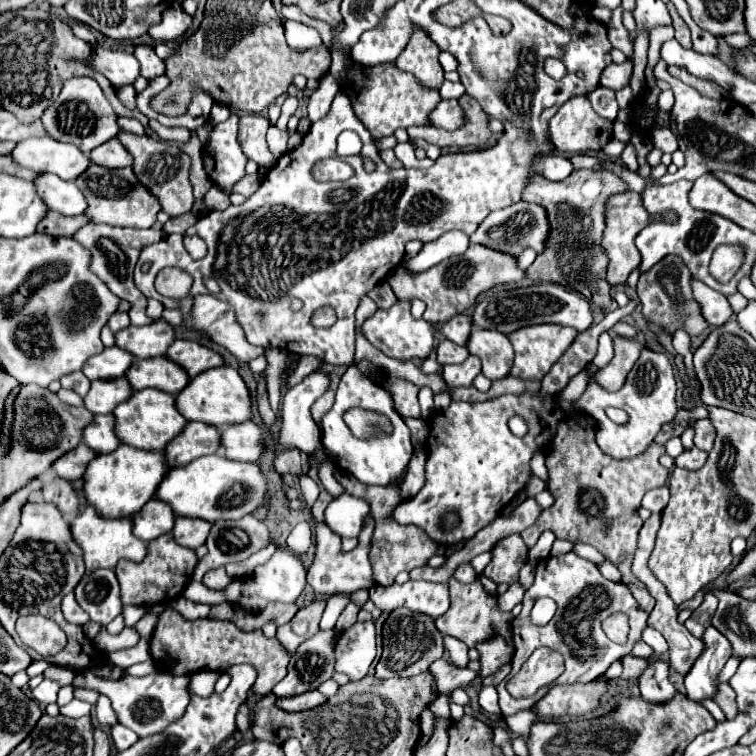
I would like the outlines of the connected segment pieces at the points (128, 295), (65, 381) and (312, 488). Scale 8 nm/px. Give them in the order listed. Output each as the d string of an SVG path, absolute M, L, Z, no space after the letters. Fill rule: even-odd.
M89 223L85 227L81 227L73 239L79 241L83 247L87 247L93 255L91 259L91 271L107 283L107 287L121 299L129 301L133 307L129 311L131 325L149 325L153 323L147 315L145 315L145 307L147 307L147 299L143 297L143 293L139 293L139 289L133 283L133 269L137 263L137 257L141 253L143 247L159 241L163 237L161 229L135 229L135 227L113 227L113 225L99 225L99 223Z
M77 371L77 373L69 373L69 375L61 377L61 387L65 387L65 389L73 389L77 395L85 397L85 395L87 395L87 389L89 389L89 379L87 379L81 371Z
M301 475L301 495L303 495L303 501L305 501L305 511L311 513L315 497L319 495L319 485L309 475Z

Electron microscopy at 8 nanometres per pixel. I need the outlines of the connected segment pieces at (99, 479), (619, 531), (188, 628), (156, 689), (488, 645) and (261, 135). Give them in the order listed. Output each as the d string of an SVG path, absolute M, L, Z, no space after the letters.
M121 445L113 453L99 455L91 461L91 465L87 467L87 471L83 475L85 497L103 517L109 517L109 519L131 517L155 495L159 481L163 481L163 477L167 473L169 473L169 469L167 469L167 461L163 457L163 449L145 451L145 449Z
M563 421L553 439L551 453L547 455L547 489L555 497L555 505L545 509L537 523L521 533L525 545L533 547L539 535L549 529L559 539L567 539L571 543L589 543L597 547L605 555L605 559L617 565L617 569L621 571L621 583L631 589L631 593L639 601L639 607L651 613L655 607L655 599L649 595L647 587L631 573L631 557L635 555L637 535L643 525L637 513L637 509L641 507L641 499L649 489L665 485L669 477L669 471L659 463L659 457L663 453L663 445L651 443L639 457L619 461L603 453L595 445L593 431L581 429L575 421Z
M167 607L159 615L159 625L155 627L155 633L153 633L149 645L151 657L157 667L159 667L160 651L160 655L164 655L164 653L169 655L171 664L183 665L183 669L187 673L197 673L201 669L211 669L211 671L223 673L225 669L233 667L233 665L241 665L241 663L255 665L257 679L255 679L253 693L259 697L271 693L273 685L285 677L287 663L291 657L291 653L287 649L283 649L283 645L279 645L277 637L269 639L261 631L243 631L233 621L221 621L221 619L209 619L209 617L187 621L171 607Z
M91 671L80 672L72 683L73 687L97 689L101 695L107 695L113 703L113 709L117 711L119 723L133 729L139 737L151 737L155 733L163 733L167 725L175 723L179 717L183 717L187 705L189 705L189 677L173 675L173 673L151 673L145 677L121 677L117 681L101 679Z
M497 633L483 643L477 643L475 649L481 653L481 679L495 673L495 669L499 669L501 665L511 663L513 657L513 647Z
M247 113L239 121L239 143L241 143L247 159L251 159L259 165L273 167L277 159L267 149L267 141L265 141L267 129L269 129L269 121L265 121L263 115Z

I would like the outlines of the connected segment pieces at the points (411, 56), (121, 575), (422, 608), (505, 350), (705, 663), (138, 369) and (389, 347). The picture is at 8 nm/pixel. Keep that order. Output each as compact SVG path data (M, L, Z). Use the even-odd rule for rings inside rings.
M421 31L413 33L395 63L401 71L413 73L425 87L439 89L445 81L443 67L439 63L439 47Z
M171 533L161 535L149 543L147 557L141 563L133 561L119 561L115 567L115 575L121 585L121 601L123 605L141 605L151 607L155 603L165 603L181 595L185 585L189 583L189 577L193 575L193 569L197 565L197 555L193 549L181 547L175 543Z
M409 580L404 584L394 583L388 587L375 585L369 589L369 595L371 601L384 612L407 607L415 613L425 613L437 619L449 607L447 585L427 581L416 583Z
M473 329L467 349L481 359L483 375L489 381L499 381L509 375L513 363L513 347L507 335L499 331Z
M709 627L703 635L705 651L699 655L695 661L693 669L685 677L685 689L687 697L705 701L705 699L715 699L715 693L719 691L717 677L731 657L731 643L727 637L723 637L715 627Z
M167 357L139 359L131 365L125 377L131 381L135 391L145 389L145 387L155 387L171 395L181 393L185 385L189 383L187 371L181 365L175 365L175 361Z
M397 301L393 307L385 309L385 311L375 311L375 315L371 319L367 319L361 329L373 347L377 347L385 355L397 357L397 359L429 357L429 353L433 351L433 343L435 343L433 325L427 323L425 319L415 319L411 315L411 303L407 303L407 301Z

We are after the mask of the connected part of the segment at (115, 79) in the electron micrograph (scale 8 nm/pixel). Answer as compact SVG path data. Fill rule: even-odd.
M95 46L91 61L95 67L103 65L101 73L113 83L113 87L133 85L135 79L139 77L139 61L133 55L105 51L105 49Z

